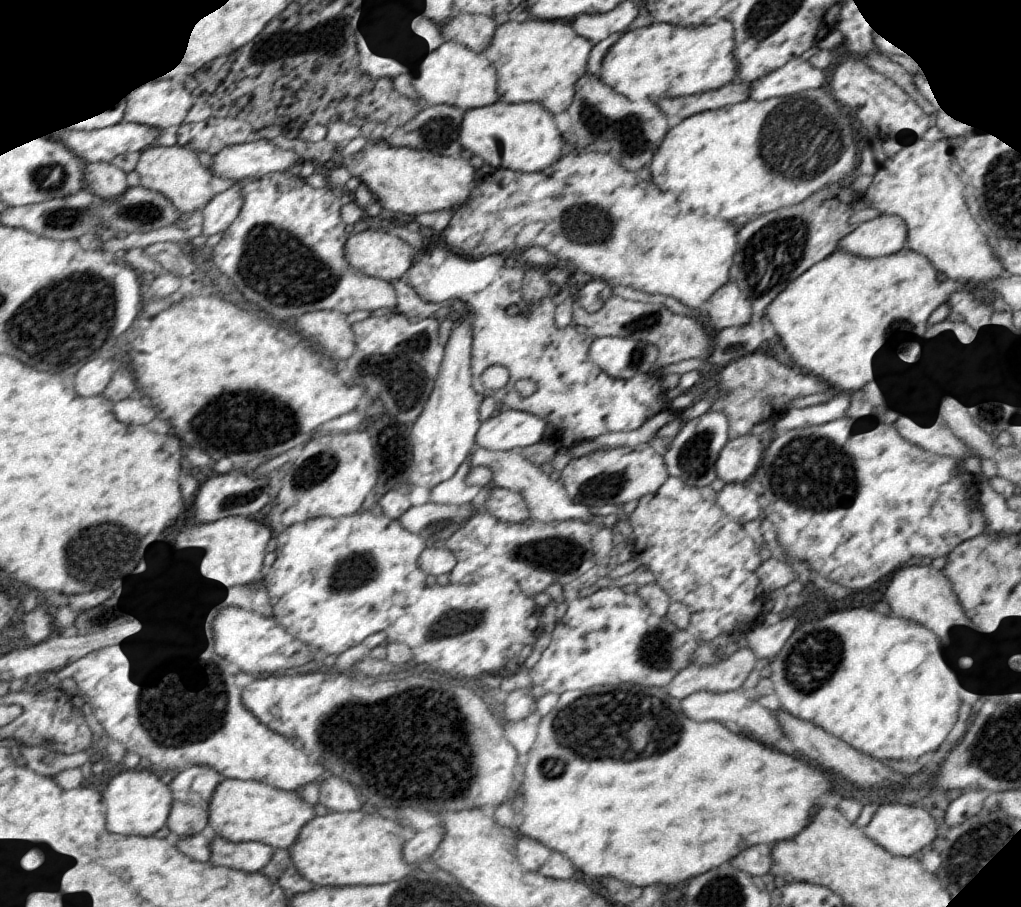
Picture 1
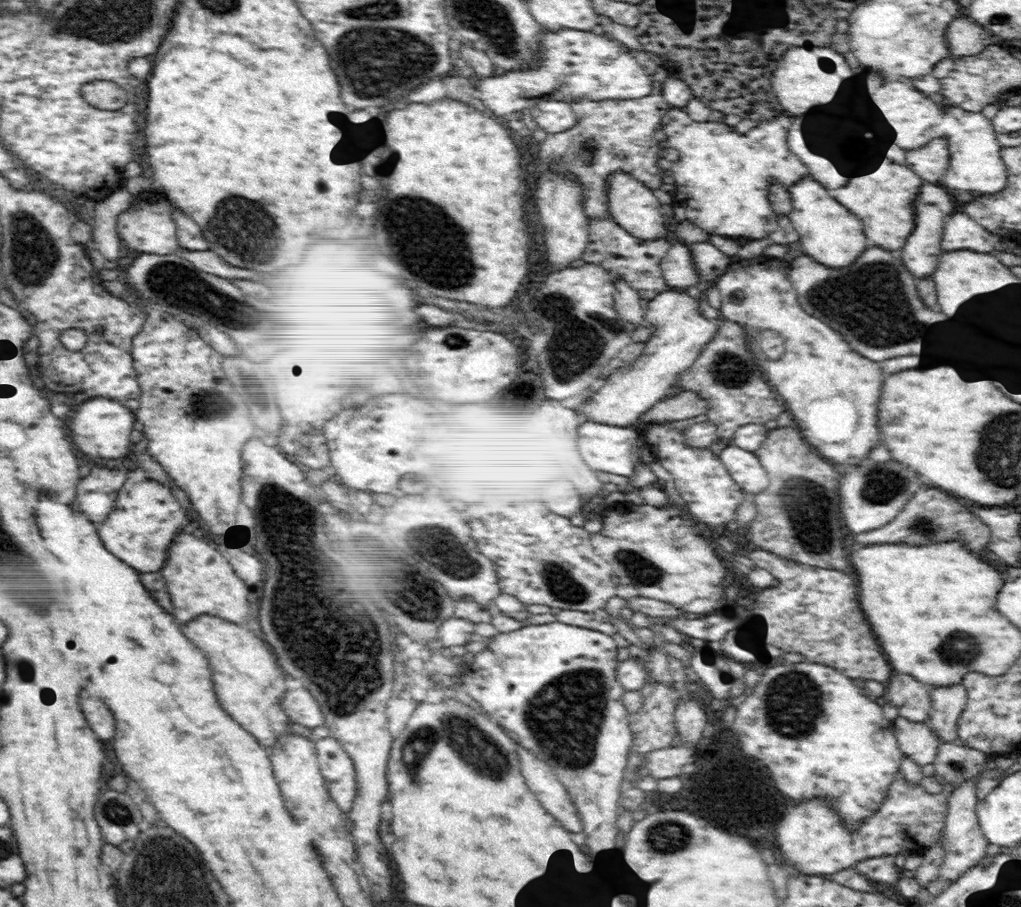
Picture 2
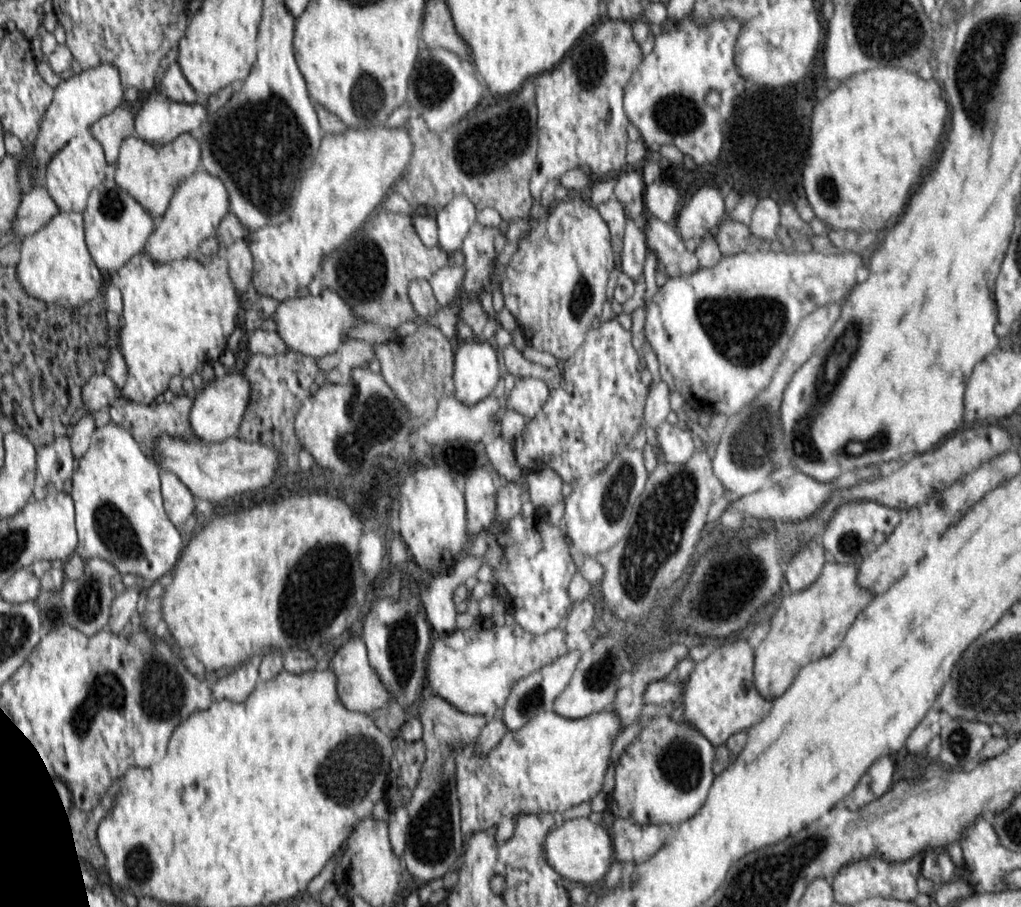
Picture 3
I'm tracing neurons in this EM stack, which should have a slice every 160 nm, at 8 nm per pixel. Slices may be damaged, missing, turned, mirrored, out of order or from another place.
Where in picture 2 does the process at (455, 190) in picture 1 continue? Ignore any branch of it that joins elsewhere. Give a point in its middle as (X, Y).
(722, 178)

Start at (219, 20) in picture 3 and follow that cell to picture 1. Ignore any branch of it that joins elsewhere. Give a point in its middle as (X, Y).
(660, 60)

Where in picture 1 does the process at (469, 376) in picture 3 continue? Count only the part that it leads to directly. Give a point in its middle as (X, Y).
(513, 429)

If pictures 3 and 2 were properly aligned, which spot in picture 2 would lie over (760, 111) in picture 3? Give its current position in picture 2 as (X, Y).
(774, 786)

